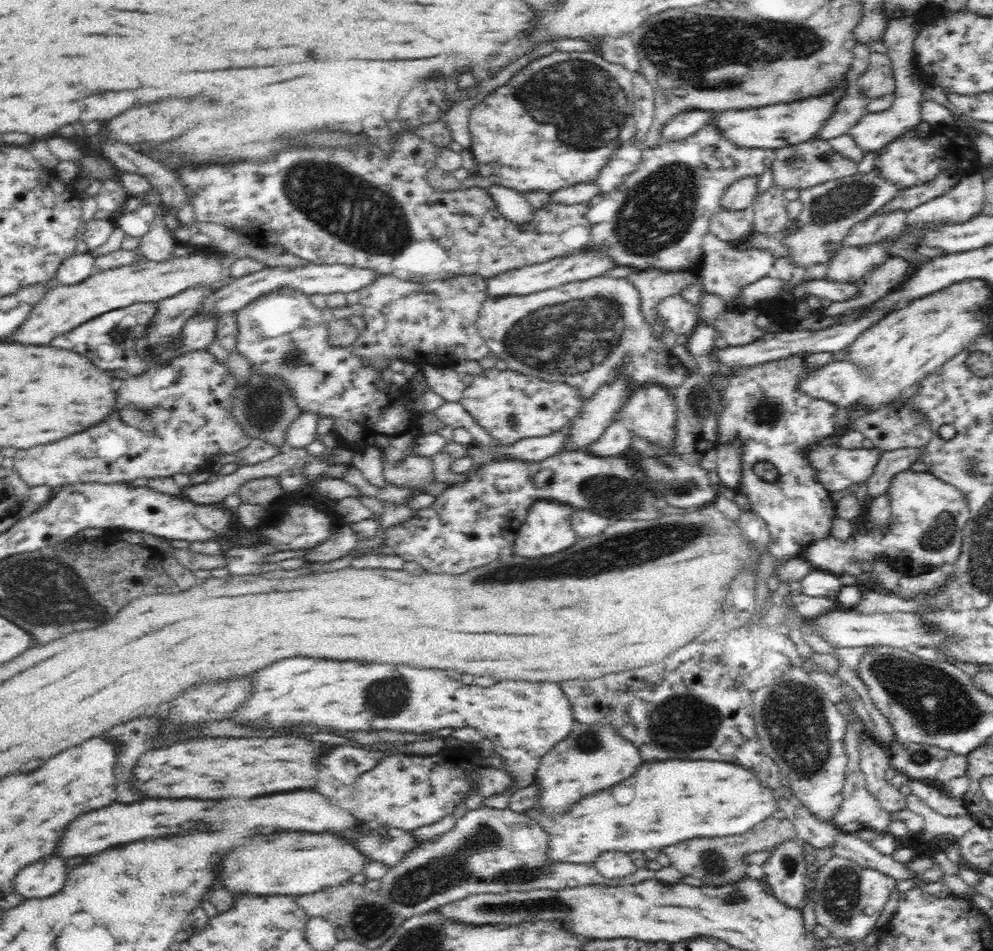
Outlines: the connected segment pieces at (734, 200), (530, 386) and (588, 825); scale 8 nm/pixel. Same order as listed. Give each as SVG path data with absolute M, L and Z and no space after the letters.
M748 175L734 181L724 192L720 200L723 210L744 210L752 208L758 194L760 175Z
M490 363L480 376L474 377L459 402L499 447L512 446L524 438L548 436L574 420L584 405L577 390L567 384L548 383L512 370L498 371Z
M670 760L670 762L654 762L644 764L636 770L636 776L616 786L610 792L600 792L596 796L588 796L580 800L568 816L558 822L542 820L542 826L554 838L550 840L550 856L554 860L566 862L592 862L598 852L604 850L650 850L664 848L682 840L700 838L700 836L729 837L742 835L758 824L770 819L774 812L779 811L778 799L774 789L762 783L754 771L744 765L725 763L714 760Z

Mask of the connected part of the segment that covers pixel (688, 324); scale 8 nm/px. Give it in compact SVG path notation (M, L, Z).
M668 296L656 306L657 321L663 328L673 330L681 339L686 338L701 322L700 307L681 296Z

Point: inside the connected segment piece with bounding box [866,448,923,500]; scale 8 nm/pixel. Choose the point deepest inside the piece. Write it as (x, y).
(890, 463)

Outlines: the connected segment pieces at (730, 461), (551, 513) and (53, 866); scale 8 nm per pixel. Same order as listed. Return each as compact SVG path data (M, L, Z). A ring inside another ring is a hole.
M732 439L717 445L718 476L726 487L738 490L742 480L742 441Z
M552 499L533 502L529 506L526 518L519 526L518 536L515 537L514 542L514 553L534 558L534 556L548 556L573 545L578 539L571 525L571 517L575 509L568 503Z
M42 858L14 876L14 890L22 898L48 898L62 890L66 866L60 858Z

